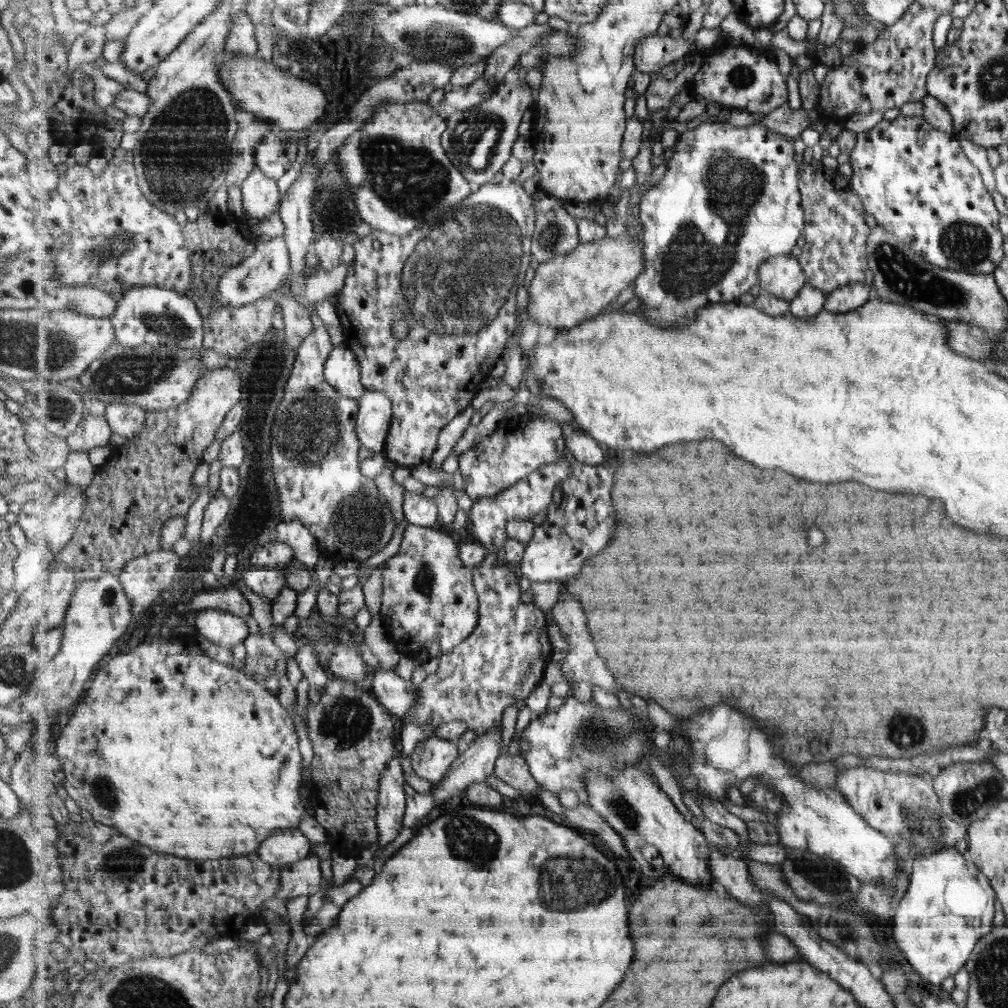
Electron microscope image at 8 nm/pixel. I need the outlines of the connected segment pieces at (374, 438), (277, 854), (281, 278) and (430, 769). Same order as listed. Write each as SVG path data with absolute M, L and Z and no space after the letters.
M367 390L358 400L360 413L357 435L361 443L375 453L384 452L391 432L393 404L389 396L379 390Z
M299 828L279 829L277 836L270 836L259 848L259 856L268 863L282 866L305 860L310 854L312 844Z
M285 235L268 241L258 242L255 248L257 248L255 250L255 258L247 258L241 266L231 268L223 276L223 282L219 284L219 292L213 298L222 306L239 308L248 305L249 303L265 298L273 290L279 290L287 282L287 276L289 276L289 271L292 268L292 262Z
M428 736L410 755L414 772L432 784L441 782L451 765L460 757L456 741Z

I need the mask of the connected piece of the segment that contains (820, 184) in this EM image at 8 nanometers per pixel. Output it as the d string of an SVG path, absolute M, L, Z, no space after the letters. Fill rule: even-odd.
M808 165L800 173L800 193L803 195L806 231L805 244L799 260L808 283L825 293L853 283L866 283L874 290L873 271L868 263L868 240L872 229L867 226L867 213L861 196L857 195L851 177L843 176L836 169L822 167L821 170Z

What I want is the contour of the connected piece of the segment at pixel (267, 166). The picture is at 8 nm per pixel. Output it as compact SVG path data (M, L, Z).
M275 131L270 132L257 146L256 157L257 167L261 167L261 170L272 179L279 180L291 168L291 160L287 158L287 152Z

